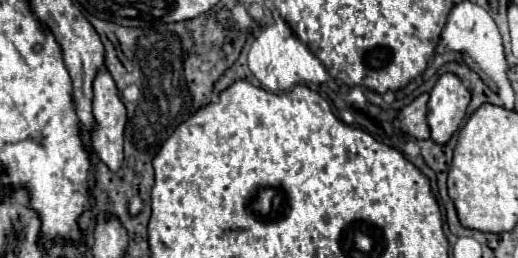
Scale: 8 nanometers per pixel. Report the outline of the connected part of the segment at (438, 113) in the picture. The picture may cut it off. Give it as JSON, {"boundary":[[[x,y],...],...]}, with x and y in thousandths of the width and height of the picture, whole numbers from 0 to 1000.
{"boundary":[[[855,287],[832,349],[824,473],[832,496],[832,535],[859,558],[875,512],[890,488],[898,426],[905,411],[909,357],[878,287]]]}

